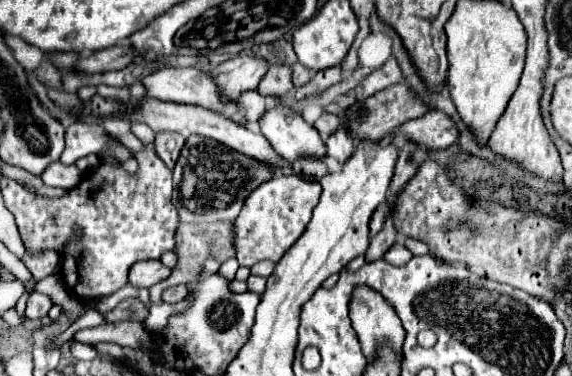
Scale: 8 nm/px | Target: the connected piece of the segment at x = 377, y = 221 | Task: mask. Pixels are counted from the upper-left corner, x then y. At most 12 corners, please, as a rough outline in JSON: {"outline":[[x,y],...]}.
{"outline":[[379,206],[371,218],[371,236],[385,222],[385,206]]}

